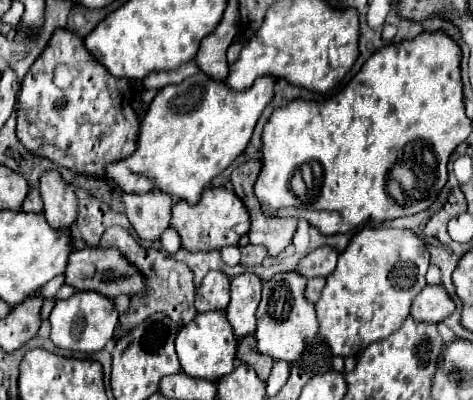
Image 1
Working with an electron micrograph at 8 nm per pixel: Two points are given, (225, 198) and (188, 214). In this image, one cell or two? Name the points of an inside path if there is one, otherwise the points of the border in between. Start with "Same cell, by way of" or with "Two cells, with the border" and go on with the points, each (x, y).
Same cell, by way of (207, 211)

